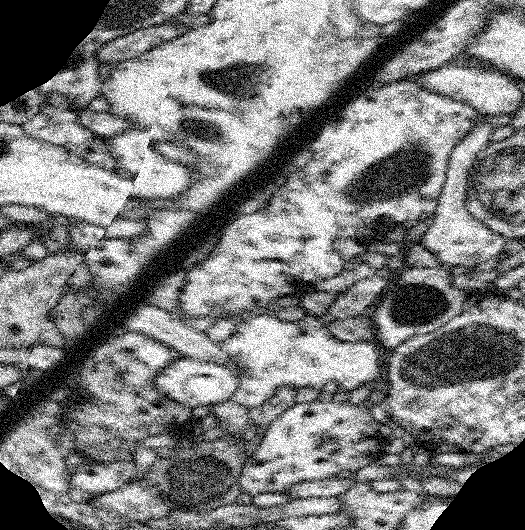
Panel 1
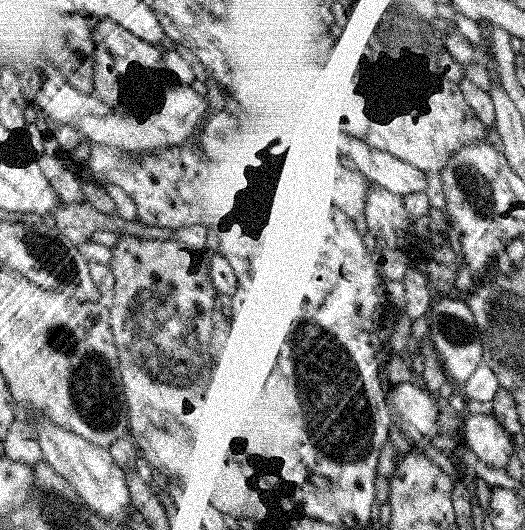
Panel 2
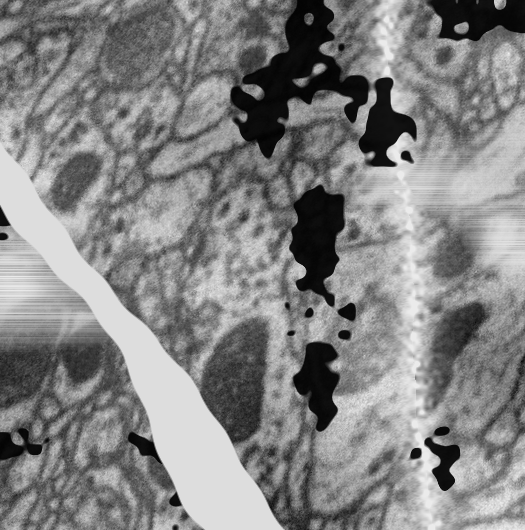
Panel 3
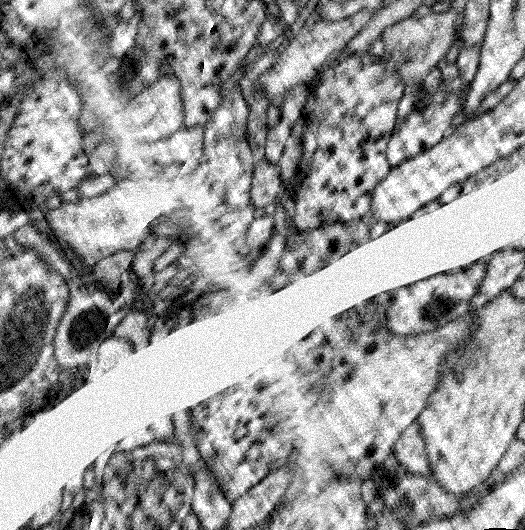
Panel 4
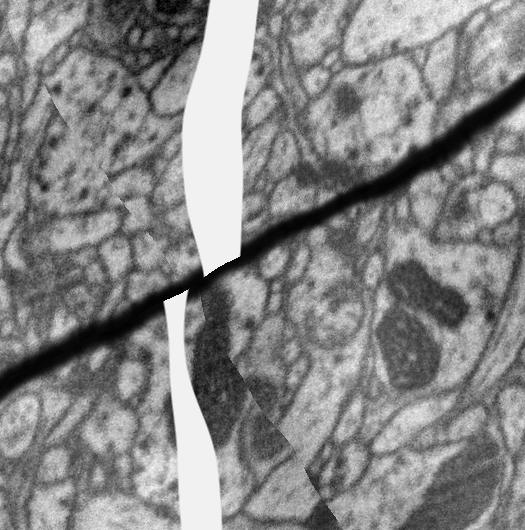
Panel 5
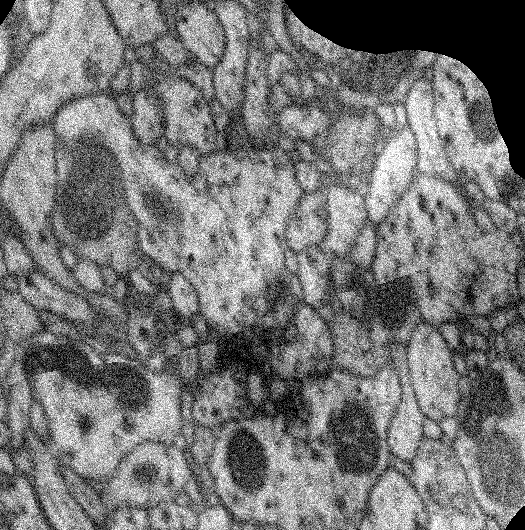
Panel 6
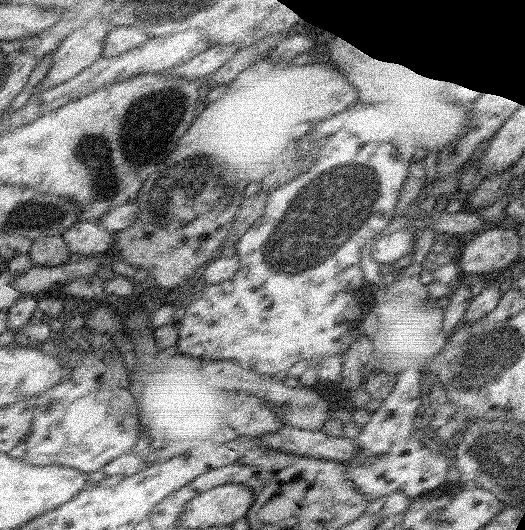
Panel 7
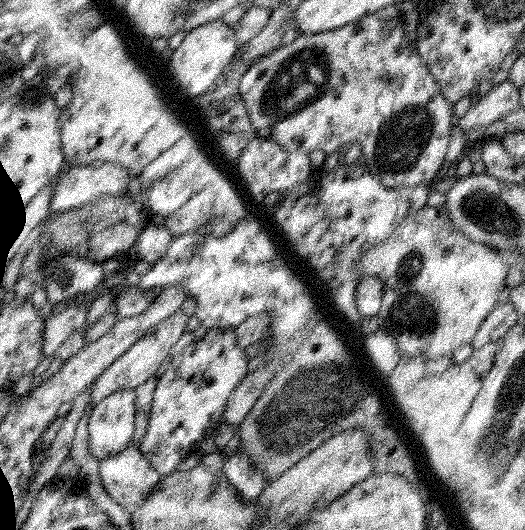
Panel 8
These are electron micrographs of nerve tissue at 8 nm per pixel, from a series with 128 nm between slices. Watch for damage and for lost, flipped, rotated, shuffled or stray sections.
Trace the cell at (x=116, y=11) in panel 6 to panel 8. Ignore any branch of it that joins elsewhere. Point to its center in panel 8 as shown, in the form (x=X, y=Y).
(x=129, y=478)

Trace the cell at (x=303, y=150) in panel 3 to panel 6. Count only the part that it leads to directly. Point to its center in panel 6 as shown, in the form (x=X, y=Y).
(x=361, y=349)

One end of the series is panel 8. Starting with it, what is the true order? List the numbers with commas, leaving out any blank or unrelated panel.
8, 6, 5, 7, 2, 3, 1, 4

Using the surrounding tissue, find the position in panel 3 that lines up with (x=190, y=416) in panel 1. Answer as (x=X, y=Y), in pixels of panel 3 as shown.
(x=182, y=86)

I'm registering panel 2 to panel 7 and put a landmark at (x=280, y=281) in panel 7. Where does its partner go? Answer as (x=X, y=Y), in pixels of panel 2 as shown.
(x=324, y=317)

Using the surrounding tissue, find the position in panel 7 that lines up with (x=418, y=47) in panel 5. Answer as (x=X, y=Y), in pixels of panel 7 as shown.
(x=21, y=453)

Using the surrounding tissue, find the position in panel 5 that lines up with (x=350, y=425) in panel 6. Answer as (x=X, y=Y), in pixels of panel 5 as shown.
(x=324, y=122)

